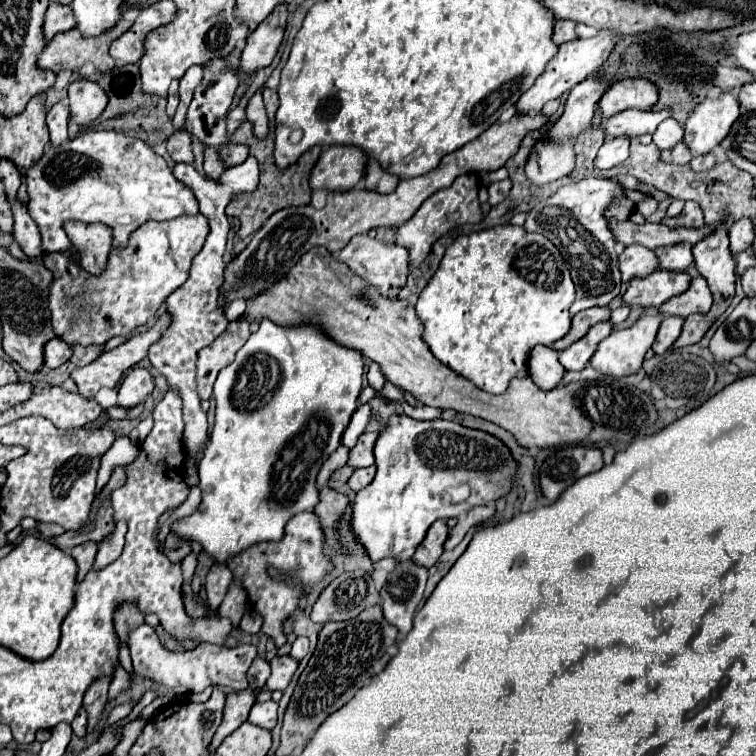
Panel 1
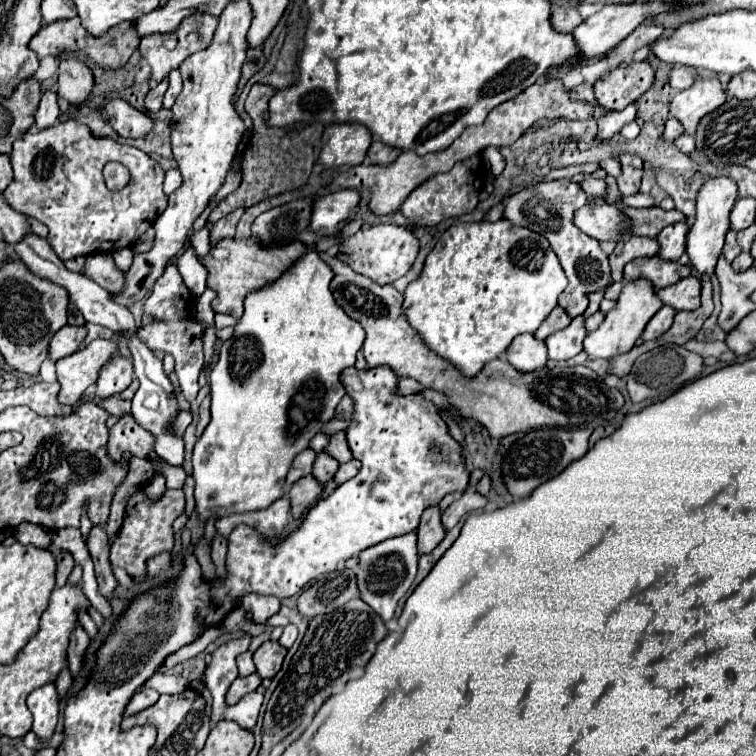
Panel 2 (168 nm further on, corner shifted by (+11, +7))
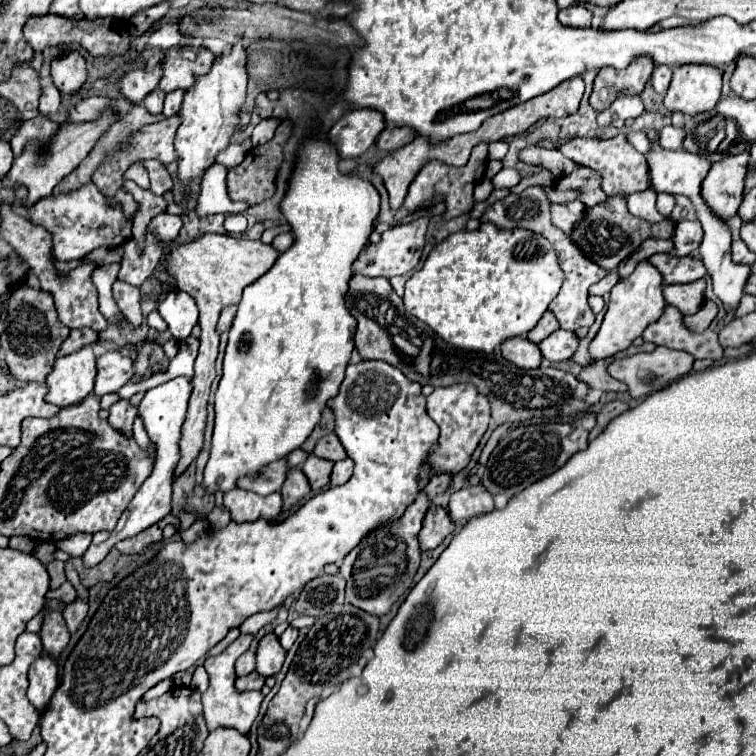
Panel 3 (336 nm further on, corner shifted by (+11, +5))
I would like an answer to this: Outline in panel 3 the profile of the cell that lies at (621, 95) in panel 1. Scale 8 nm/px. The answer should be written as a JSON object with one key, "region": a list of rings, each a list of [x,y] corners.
{"region":[[[648,56],[636,58],[624,70],[602,68],[594,80],[594,90],[590,96],[592,108],[596,112],[602,112],[620,94],[640,94],[644,90],[644,84],[652,76],[652,70],[654,70],[654,62]]]}

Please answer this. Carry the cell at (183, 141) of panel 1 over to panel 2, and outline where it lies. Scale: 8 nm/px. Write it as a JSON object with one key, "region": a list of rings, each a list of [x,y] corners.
{"region":[[[112,100],[102,106],[102,116],[124,138],[144,138],[154,130],[154,122],[124,100]]]}

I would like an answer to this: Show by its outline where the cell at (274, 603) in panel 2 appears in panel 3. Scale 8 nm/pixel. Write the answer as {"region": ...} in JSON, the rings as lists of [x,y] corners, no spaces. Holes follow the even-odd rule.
{"region":[[[242,634],[220,656],[206,658],[206,662],[204,662],[204,668],[206,668],[209,676],[209,686],[208,690],[202,694],[202,704],[204,704],[204,720],[206,720],[210,732],[216,728],[236,728],[240,734],[246,734],[250,730],[254,718],[258,716],[260,704],[264,699],[262,692],[258,690],[238,692],[234,686],[234,680],[236,680],[234,660],[248,650],[250,642],[252,642],[252,636]],[[250,696],[254,700],[250,700]],[[256,704],[258,704],[258,708],[256,708]]]}

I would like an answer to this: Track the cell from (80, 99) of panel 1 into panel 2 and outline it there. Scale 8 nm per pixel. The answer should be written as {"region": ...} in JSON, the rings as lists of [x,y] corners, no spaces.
{"region":[[[64,58],[60,62],[60,74],[58,74],[58,98],[66,100],[68,104],[82,104],[94,88],[94,76],[90,68],[76,60],[76,58]]]}

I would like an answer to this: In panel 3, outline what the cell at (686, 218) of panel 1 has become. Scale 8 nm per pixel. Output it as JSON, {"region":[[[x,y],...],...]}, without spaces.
{"region":[[[612,196],[612,198],[606,198],[602,204],[588,208],[584,218],[570,232],[570,240],[584,252],[584,256],[588,256],[606,272],[616,270],[616,266],[630,254],[634,254],[646,238],[672,238],[674,234],[674,224],[670,220],[650,224],[642,218],[632,216],[628,212],[624,199],[624,196]]]}

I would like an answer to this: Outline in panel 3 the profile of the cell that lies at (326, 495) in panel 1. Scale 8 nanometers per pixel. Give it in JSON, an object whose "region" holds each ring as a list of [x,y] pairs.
{"region":[[[300,468],[288,470],[288,478],[284,480],[280,492],[282,492],[282,500],[284,500],[284,510],[290,510],[298,502],[302,502],[310,492],[310,486],[308,486],[304,472]]]}

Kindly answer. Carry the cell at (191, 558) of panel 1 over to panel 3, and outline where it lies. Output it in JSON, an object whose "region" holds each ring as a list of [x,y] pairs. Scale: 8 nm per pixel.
{"region":[[[136,416],[136,420],[134,420],[134,438],[136,438],[136,442],[140,442],[141,448],[144,448],[144,450],[148,448],[150,438],[148,438],[144,426],[142,426],[142,418],[140,416]]]}

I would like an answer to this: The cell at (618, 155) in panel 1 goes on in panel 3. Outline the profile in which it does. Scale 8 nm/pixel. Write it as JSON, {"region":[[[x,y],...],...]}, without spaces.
{"region":[[[618,96],[606,110],[598,114],[598,126],[608,126],[612,120],[632,120],[644,112],[644,104],[638,96]]]}

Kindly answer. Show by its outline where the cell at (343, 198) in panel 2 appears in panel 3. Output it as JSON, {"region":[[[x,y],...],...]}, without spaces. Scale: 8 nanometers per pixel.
{"region":[[[308,138],[300,144],[298,158],[296,158],[296,164],[292,168],[292,176],[288,180],[286,196],[280,202],[280,212],[282,212],[284,220],[288,222],[290,232],[294,234],[294,244],[284,254],[278,256],[278,262],[274,262],[274,266],[264,276],[260,276],[256,282],[252,282],[250,286],[244,288],[244,296],[238,304],[238,312],[236,312],[234,324],[232,324],[230,334],[228,334],[228,346],[226,346],[226,356],[224,356],[224,376],[218,384],[216,402],[214,402],[216,424],[214,424],[214,436],[212,436],[212,450],[210,450],[210,460],[206,464],[206,470],[204,470],[204,488],[208,492],[216,492],[216,490],[228,492],[228,490],[236,488],[238,478],[254,474],[254,472],[258,472],[258,468],[266,466],[268,462],[286,458],[292,450],[300,448],[304,444],[304,440],[310,436],[310,432],[314,430],[314,426],[320,422],[320,414],[326,408],[326,402],[338,394],[338,388],[344,380],[344,370],[346,370],[350,354],[354,350],[354,332],[356,332],[356,318],[346,310],[344,294],[346,294],[348,282],[354,274],[352,264],[356,262],[356,258],[360,256],[364,246],[370,244],[370,234],[376,226],[378,212],[380,212],[380,194],[372,186],[370,180],[360,178],[360,176],[342,174],[338,170],[338,160],[340,160],[340,156],[338,156],[334,144],[324,140],[324,138]]]}

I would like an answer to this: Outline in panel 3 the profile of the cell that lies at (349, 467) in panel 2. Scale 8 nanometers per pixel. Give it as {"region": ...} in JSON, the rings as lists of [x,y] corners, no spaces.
{"region":[[[350,458],[346,460],[340,460],[334,464],[334,470],[330,474],[330,486],[340,486],[340,484],[346,484],[352,476],[352,468],[354,468],[354,462]]]}

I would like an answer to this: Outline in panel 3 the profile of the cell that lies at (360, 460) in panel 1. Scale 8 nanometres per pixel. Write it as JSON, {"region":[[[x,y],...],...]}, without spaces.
{"region":[[[326,434],[324,438],[320,438],[314,446],[314,456],[330,460],[330,462],[338,462],[346,458],[346,450],[342,448],[340,440],[336,438],[336,434]]]}

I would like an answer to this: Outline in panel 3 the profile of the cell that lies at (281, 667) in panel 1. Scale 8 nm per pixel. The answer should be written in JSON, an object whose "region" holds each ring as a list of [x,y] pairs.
{"region":[[[266,634],[260,642],[258,642],[258,650],[256,650],[256,672],[262,676],[274,676],[280,672],[282,664],[286,658],[286,650],[280,646],[278,636]]]}

